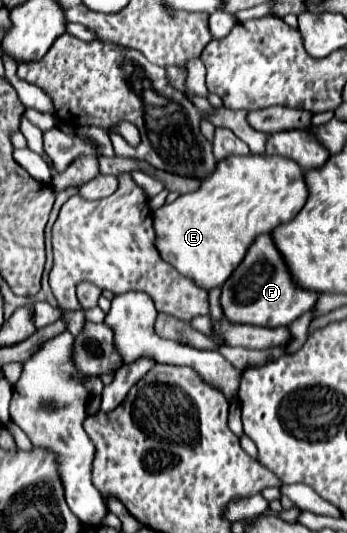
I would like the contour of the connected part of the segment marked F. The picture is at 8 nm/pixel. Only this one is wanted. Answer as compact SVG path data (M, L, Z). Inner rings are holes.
M261 234L249 246L241 266L229 276L229 280L221 286L221 308L225 320L233 324L249 324L249 326L263 326L263 328L279 328L289 326L301 314L305 314L315 302L319 294L301 290L293 284L283 258L275 250L271 236Z

